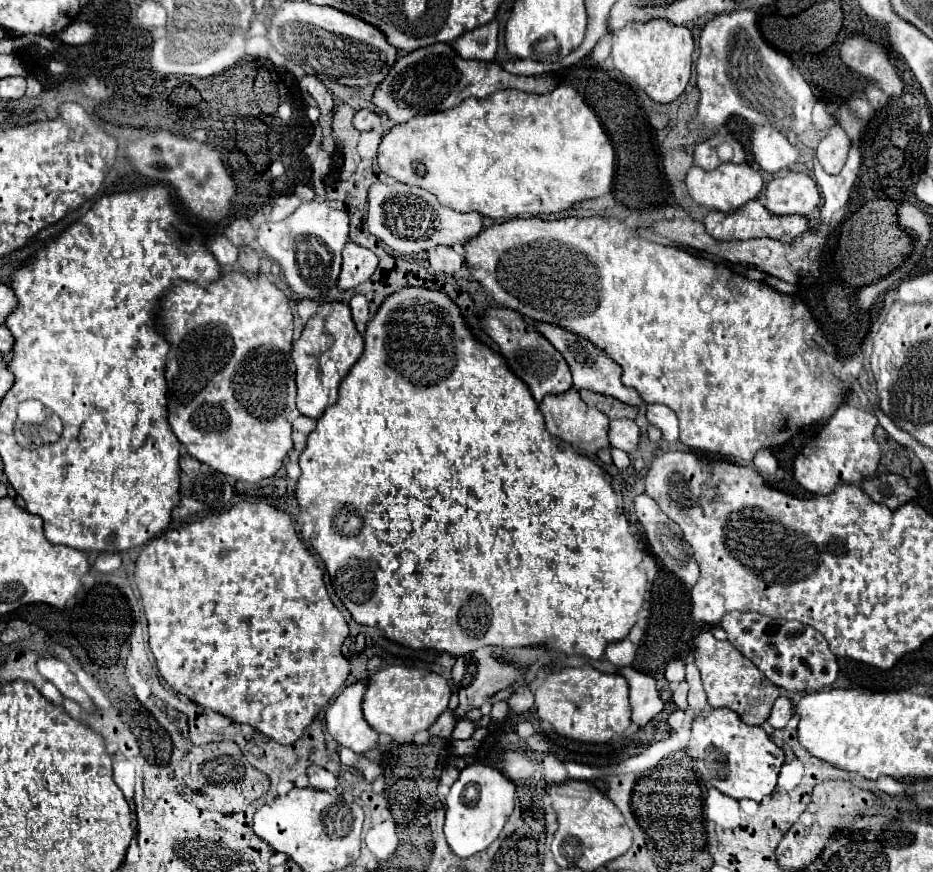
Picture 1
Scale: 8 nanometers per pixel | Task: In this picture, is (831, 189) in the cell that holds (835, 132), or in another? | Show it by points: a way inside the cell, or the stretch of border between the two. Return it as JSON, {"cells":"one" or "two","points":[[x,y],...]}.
{"cells":"two","points":[[815,156],[817,156],[819,164],[826,173],[836,176],[846,164],[852,142]]}

